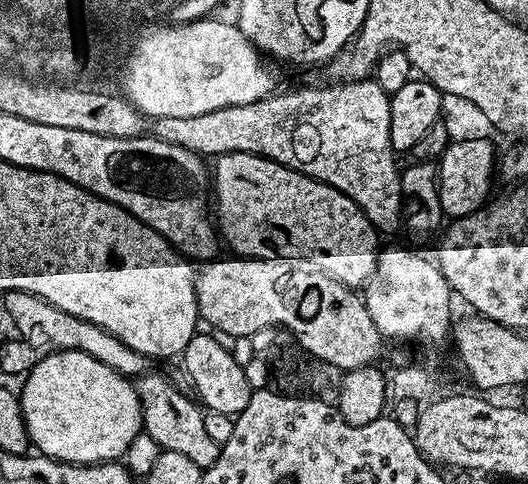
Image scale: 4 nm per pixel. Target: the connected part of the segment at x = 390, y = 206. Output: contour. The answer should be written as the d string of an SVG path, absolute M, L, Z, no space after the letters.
M373 78L325 82L322 88L297 88L294 92L280 92L259 102L227 106L223 110L211 110L211 114L195 114L195 118L158 116L152 121L151 132L158 140L171 142L171 146L183 146L183 150L191 150L199 157L216 158L228 152L268 156L294 172L322 180L324 184L347 194L347 198L351 198L351 202L363 210L378 233L400 229L403 224L401 174L398 157L391 146L390 93L384 92Z

